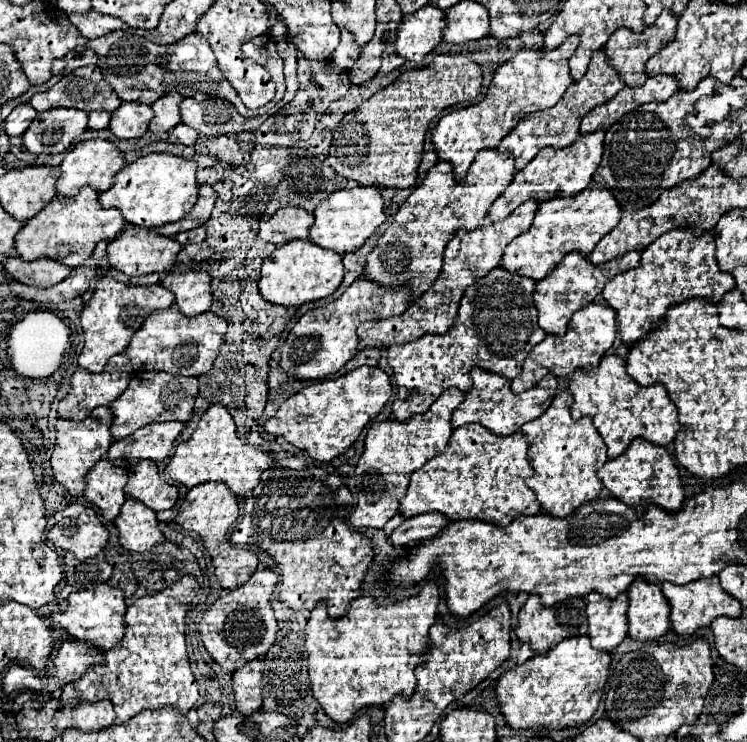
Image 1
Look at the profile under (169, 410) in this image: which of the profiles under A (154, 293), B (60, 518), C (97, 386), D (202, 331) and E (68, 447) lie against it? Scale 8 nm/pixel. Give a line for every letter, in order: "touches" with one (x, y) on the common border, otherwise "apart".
A: apart
B: apart
C: touches (123, 390)
D: touches (165, 372)
E: touches (111, 422)

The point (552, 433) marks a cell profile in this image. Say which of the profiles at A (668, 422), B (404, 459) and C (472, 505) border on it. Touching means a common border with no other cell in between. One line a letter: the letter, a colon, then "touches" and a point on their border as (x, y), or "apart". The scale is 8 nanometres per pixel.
A: touches (591, 421)
B: apart
C: touches (532, 471)

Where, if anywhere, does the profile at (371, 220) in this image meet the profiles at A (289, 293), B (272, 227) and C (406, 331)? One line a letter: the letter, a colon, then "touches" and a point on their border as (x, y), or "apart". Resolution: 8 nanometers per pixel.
A: touches (324, 247)
B: touches (311, 225)
C: apart

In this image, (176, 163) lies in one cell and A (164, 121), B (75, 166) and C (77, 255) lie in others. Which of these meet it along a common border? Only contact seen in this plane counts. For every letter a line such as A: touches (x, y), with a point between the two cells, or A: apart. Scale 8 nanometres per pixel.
A: apart
B: touches (113, 179)
C: touches (110, 207)

